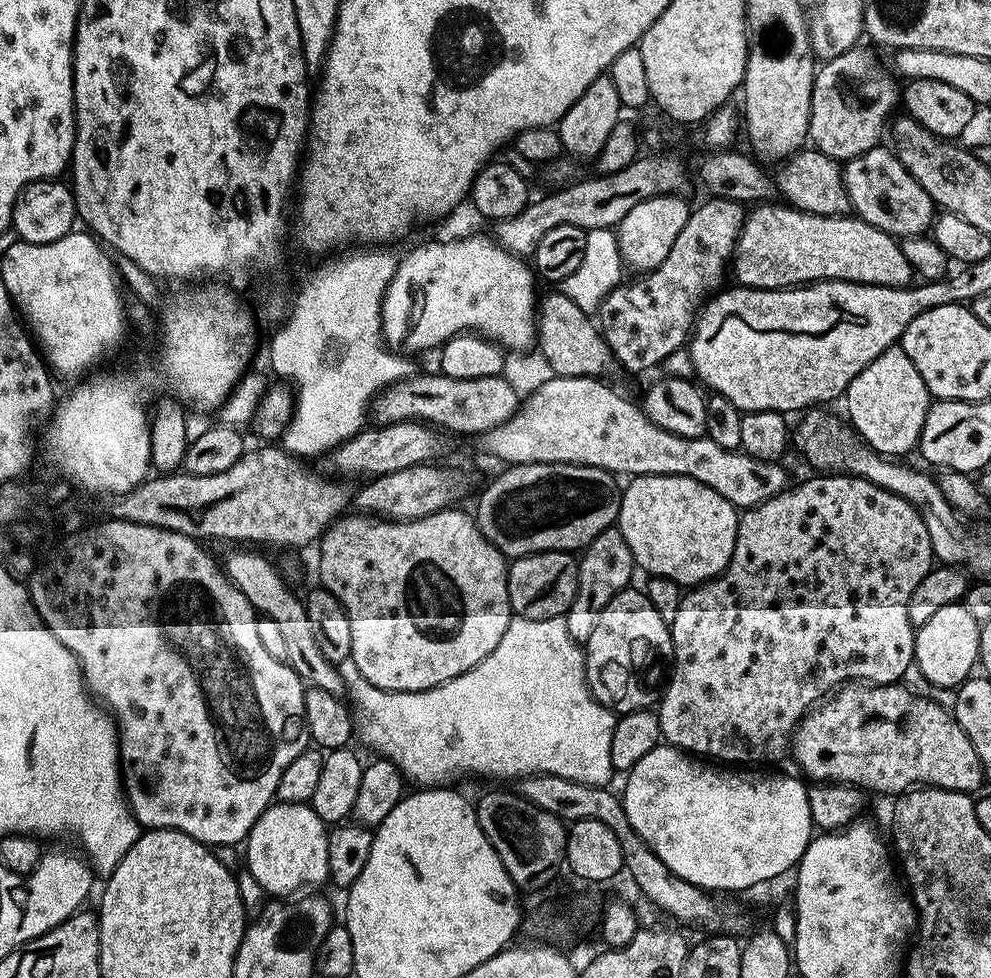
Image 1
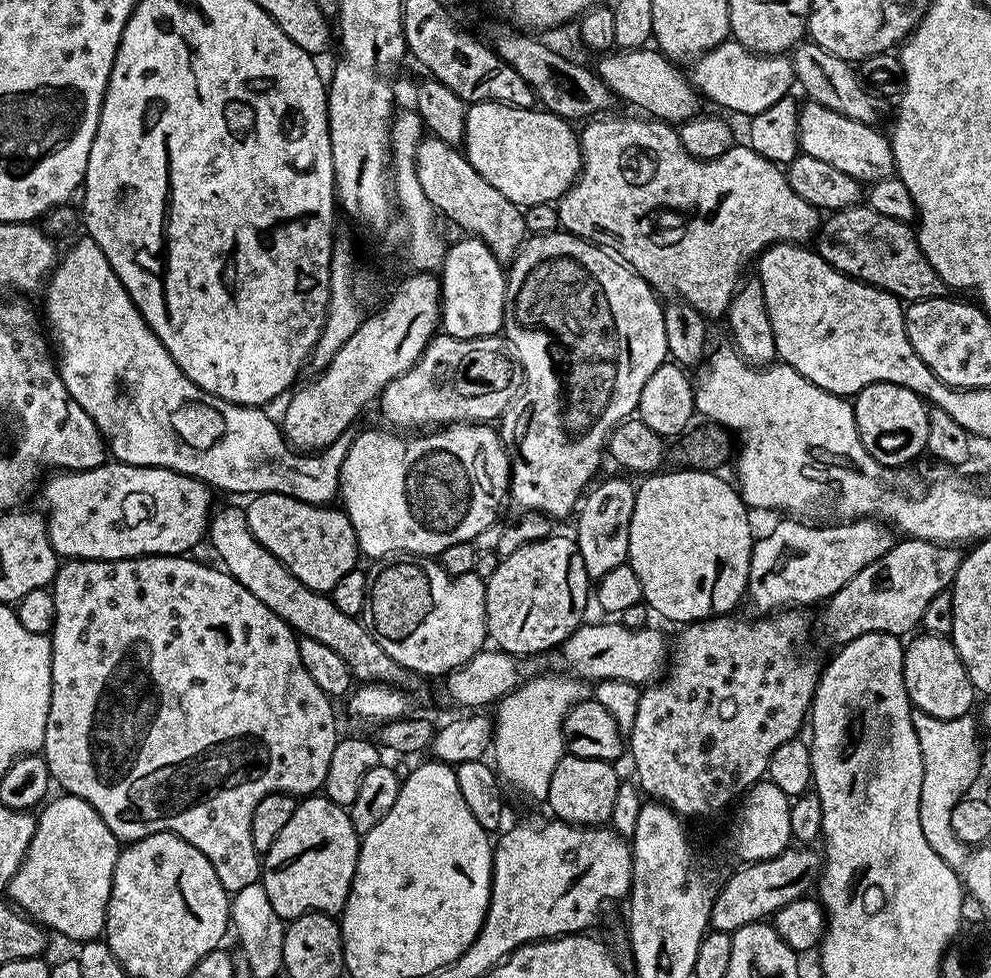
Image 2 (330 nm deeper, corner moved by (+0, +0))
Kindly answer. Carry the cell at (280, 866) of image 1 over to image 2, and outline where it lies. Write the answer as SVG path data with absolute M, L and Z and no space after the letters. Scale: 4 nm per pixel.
M312 794L297 803L290 822L278 830L274 846L262 856L262 883L274 911L285 922L297 920L308 912L336 914L348 901L348 891L356 873L356 859L360 857L361 837L354 830L348 809L338 806L323 794Z

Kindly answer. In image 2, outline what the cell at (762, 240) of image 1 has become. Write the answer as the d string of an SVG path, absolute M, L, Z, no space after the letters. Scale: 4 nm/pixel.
M604 114L599 118L589 119L583 125L585 128L579 129L580 153L582 154L580 176L572 183L571 190L565 196L560 197L558 201L560 228L611 252L616 259L623 260L628 267L633 268L647 284L652 285L653 289L659 290L661 293L673 292L671 294L673 297L685 300L690 306L694 306L694 310L698 310L706 318L723 317L728 311L732 295L736 293L736 289L745 275L745 273L743 274L744 267L751 260L753 263L764 249L771 248L774 244L804 242L807 241L808 235L809 239L817 231L817 208L810 206L810 202L806 202L806 198L798 198L798 194L794 194L794 190L790 190L790 182L781 165L762 158L754 149L747 146L734 146L730 150L726 150L726 154L722 154L722 158L699 160L682 147L679 131L673 125L666 124L663 120L651 118L631 120L628 116L612 115Z

